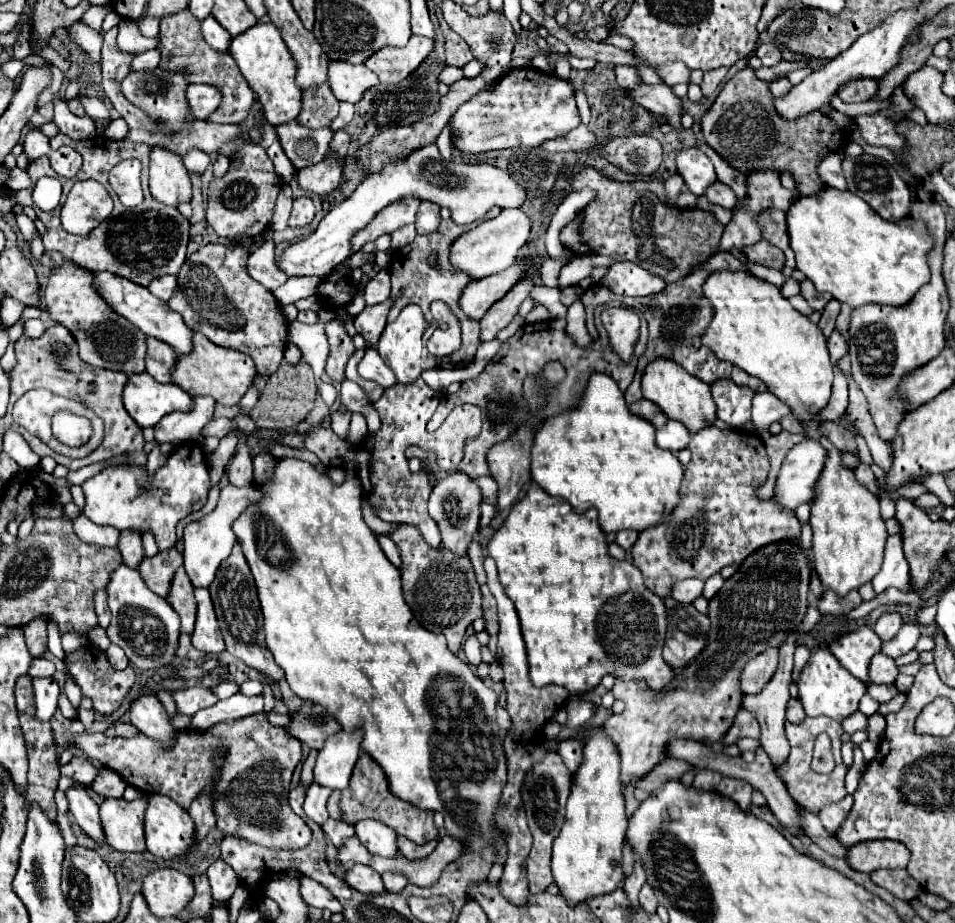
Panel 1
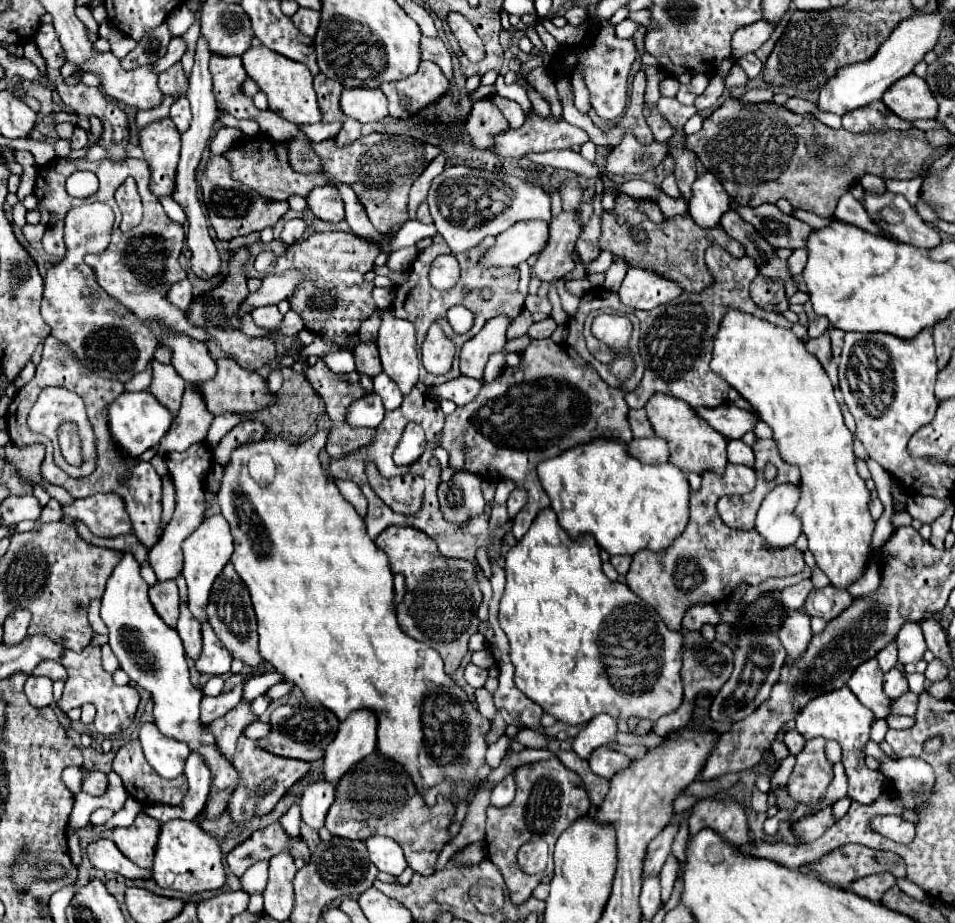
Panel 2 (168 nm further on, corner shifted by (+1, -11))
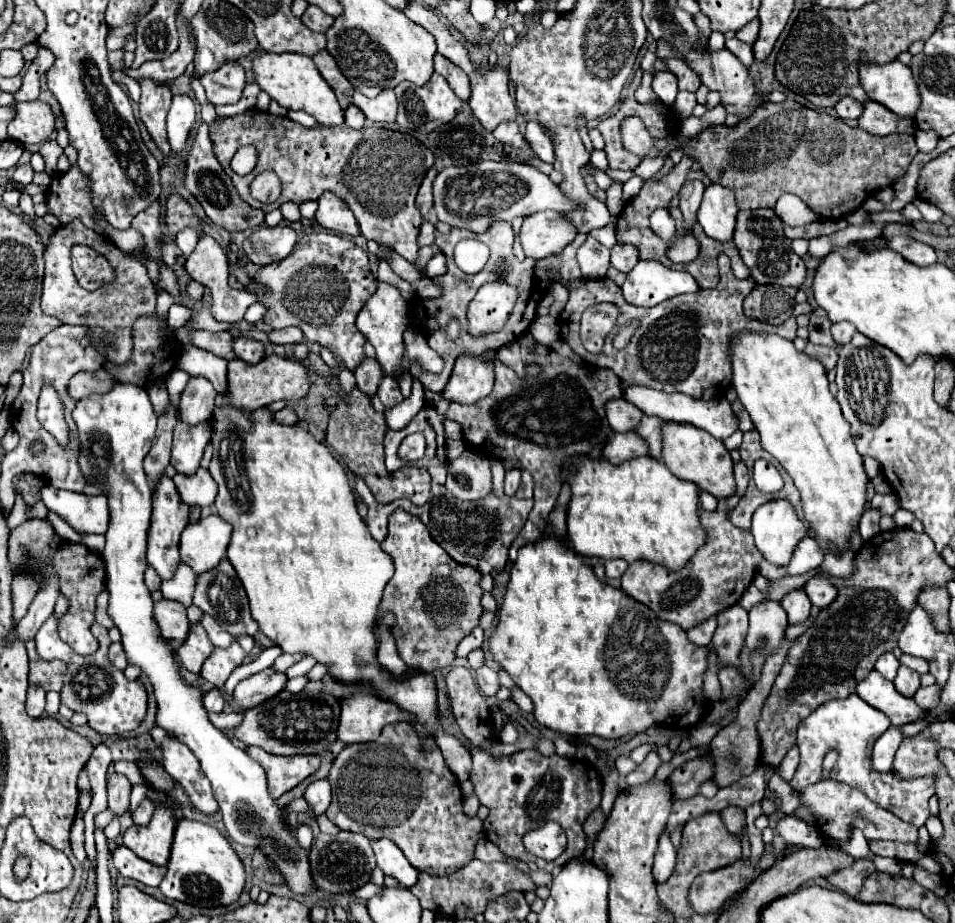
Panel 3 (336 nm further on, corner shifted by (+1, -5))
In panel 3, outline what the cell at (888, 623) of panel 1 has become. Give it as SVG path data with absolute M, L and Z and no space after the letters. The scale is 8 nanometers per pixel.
M884 653L884 655L878 657L874 669L878 669L878 671L884 675L884 679L894 681L898 667L900 667L900 663L898 663L898 659L894 657L894 653Z

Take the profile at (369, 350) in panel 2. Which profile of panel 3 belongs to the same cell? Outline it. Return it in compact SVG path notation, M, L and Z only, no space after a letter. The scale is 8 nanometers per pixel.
M364 359L362 365L354 371L356 385L366 397L374 397L378 383L382 381L382 369L376 359Z

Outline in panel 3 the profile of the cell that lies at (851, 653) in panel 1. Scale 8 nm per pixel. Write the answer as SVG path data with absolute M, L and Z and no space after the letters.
M872 671L864 681L858 683L856 695L874 709L882 711L892 721L892 725L914 723L926 713L916 705L914 699L898 695L896 687L890 681L886 681L878 671Z

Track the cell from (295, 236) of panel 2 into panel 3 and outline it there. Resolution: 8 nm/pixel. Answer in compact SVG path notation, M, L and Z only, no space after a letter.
M288 225L258 227L244 243L246 257L256 265L278 263L286 259L296 245L296 233Z

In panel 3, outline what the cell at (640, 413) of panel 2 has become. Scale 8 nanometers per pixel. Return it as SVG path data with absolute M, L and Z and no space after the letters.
M612 399L610 403L606 403L606 417L612 431L626 433L640 423L642 411L638 411L638 407L624 399Z

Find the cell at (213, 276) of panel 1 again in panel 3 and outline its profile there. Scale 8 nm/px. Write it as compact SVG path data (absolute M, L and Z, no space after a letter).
M246 337L234 339L234 351L246 363L260 363L266 355L262 343L258 343L256 339L246 339Z

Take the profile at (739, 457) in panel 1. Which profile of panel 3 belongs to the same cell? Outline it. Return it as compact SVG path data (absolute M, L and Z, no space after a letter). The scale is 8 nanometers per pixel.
M736 463L734 477L738 483L738 491L734 497L720 499L718 509L714 513L700 509L700 521L708 533L708 541L704 547L698 549L698 553L692 557L692 561L684 569L672 573L666 567L636 561L636 563L628 565L626 573L620 579L622 591L626 591L632 599L650 607L658 615L658 619L676 623L684 631L688 631L690 627L696 627L698 623L704 623L706 619L718 615L720 611L736 605L742 599L748 585L752 583L752 579L756 575L756 565L762 561L762 555L758 553L758 549L754 545L752 533L744 531L728 521L728 513L736 507L736 503L740 501L740 497L746 493L746 487L748 487L746 465Z

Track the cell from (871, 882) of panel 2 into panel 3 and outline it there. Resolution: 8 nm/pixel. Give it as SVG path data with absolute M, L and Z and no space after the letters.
M854 861L850 867L846 867L842 871L834 871L834 875L828 875L826 881L830 885L834 885L838 891L848 893L848 897L856 897L858 891L862 889L864 877L868 877L874 871L876 871L874 863L870 863L870 861Z

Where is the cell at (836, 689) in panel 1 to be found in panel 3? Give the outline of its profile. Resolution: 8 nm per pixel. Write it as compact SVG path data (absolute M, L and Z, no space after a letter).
M850 695L848 699L832 699L820 705L814 715L806 717L798 727L798 749L800 749L800 765L796 769L790 785L794 789L802 789L810 783L822 781L822 761L824 755L832 749L838 751L838 759L828 779L846 783L850 787L858 787L864 791L874 803L892 811L898 819L922 827L928 819L928 801L935 794L935 781L931 777L916 778L912 781L896 779L892 773L880 773L872 767L872 747L876 739L888 731L890 719L882 715L878 709L868 707L858 695Z

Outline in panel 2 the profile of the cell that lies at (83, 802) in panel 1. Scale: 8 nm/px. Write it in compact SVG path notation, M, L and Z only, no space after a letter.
M98 837L96 841L88 843L86 847L86 853L88 853L88 859L90 863L96 867L96 869L102 869L102 871L116 871L128 879L146 879L150 877L150 871L148 869L140 869L138 865L130 863L120 851L118 847L114 845L112 839L106 839L106 837Z

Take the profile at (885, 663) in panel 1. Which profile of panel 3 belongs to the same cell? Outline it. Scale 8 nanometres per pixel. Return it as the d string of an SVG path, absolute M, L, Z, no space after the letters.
M900 667L898 675L894 679L894 685L904 697L914 697L914 693L920 687L920 675L908 667Z

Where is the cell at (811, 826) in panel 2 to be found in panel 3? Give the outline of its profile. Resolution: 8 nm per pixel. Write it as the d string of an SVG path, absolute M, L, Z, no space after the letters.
M786 815L778 819L776 833L786 841L786 845L802 845L808 849L818 849L824 845L818 831L812 825L806 825L806 821L798 819L796 815Z

